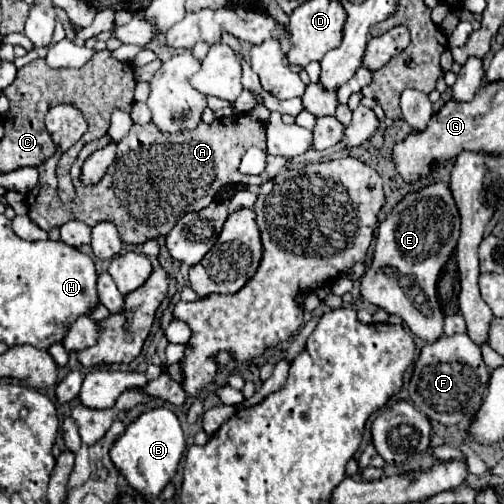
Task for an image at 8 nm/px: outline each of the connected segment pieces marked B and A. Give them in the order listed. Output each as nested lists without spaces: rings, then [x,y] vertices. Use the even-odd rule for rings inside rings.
[[[154,408],[150,412],[144,412],[124,430],[124,434],[114,442],[110,458],[138,494],[146,498],[158,498],[164,486],[174,478],[184,448],[186,442],[176,414],[168,408]]]
[[[230,116],[218,118],[214,124],[200,124],[194,130],[182,130],[178,134],[164,134],[150,122],[144,126],[134,124],[128,136],[118,144],[116,160],[106,170],[104,178],[96,184],[82,184],[80,170],[84,160],[94,152],[108,144],[108,136],[102,136],[94,142],[88,142],[74,166],[72,180],[76,186],[76,200],[64,204],[56,194],[56,164],[60,154],[56,152],[48,158],[40,170],[38,186],[28,194],[28,216],[42,230],[50,230],[54,226],[62,226],[70,220],[80,220],[88,226],[96,226],[102,220],[116,224],[122,234],[122,242],[140,246],[146,240],[156,236],[166,236],[172,226],[182,218],[182,214],[198,212],[212,204],[216,192],[226,184],[262,184],[274,178],[278,172],[286,168],[284,158],[268,156],[266,170],[260,176],[246,176],[238,170],[244,152],[250,146],[266,150],[266,126],[264,122],[250,120],[248,116]]]

